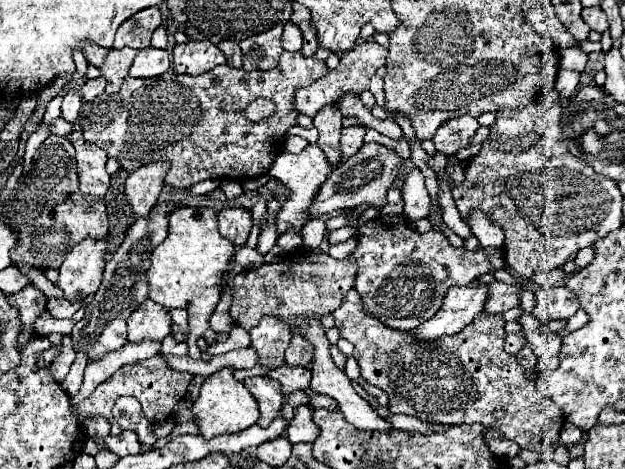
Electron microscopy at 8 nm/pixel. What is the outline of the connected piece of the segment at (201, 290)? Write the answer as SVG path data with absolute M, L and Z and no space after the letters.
M177 207L167 219L169 235L151 253L151 267L147 271L149 297L163 307L185 307L189 313L189 357L201 359L197 339L209 329L209 317L221 297L217 283L235 253L235 245L219 235L217 213L211 207Z

